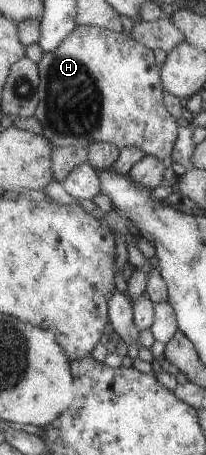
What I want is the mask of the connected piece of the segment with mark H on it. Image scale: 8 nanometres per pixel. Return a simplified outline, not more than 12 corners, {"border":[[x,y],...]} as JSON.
{"border":[[77,26],[42,55],[53,145],[137,145],[169,166],[153,51]]}

